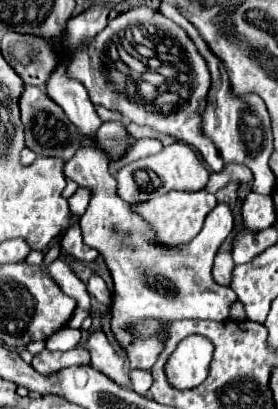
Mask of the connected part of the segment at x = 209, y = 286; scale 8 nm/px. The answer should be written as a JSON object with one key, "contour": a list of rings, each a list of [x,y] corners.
{"contour":[[[58,67],[48,81],[46,93],[58,103],[66,117],[78,127],[82,139],[76,155],[66,161],[64,173],[68,179],[76,181],[80,187],[92,189],[92,199],[86,213],[80,217],[80,229],[86,245],[98,249],[114,279],[114,303],[112,303],[112,331],[126,351],[131,369],[151,370],[163,349],[167,338],[165,331],[148,339],[136,339],[130,333],[130,326],[135,326],[144,319],[154,319],[168,324],[168,321],[180,319],[210,319],[226,321],[230,305],[236,301],[236,293],[230,287],[218,285],[212,279],[212,263],[222,241],[232,233],[234,217],[228,205],[218,203],[214,211],[204,221],[200,235],[184,247],[166,247],[154,239],[154,233],[146,223],[132,211],[128,203],[116,195],[116,179],[108,173],[108,155],[96,141],[96,133],[102,125],[92,101],[88,99],[86,89],[74,81],[66,79],[66,67]]]}

